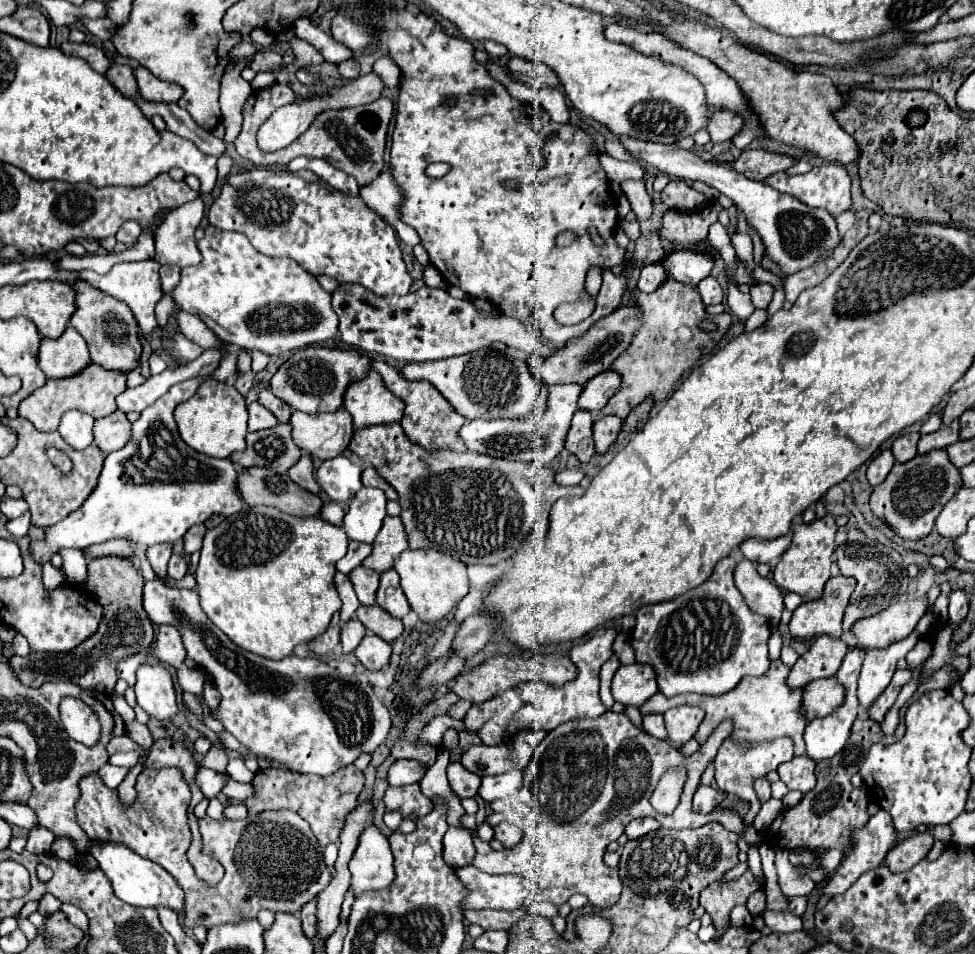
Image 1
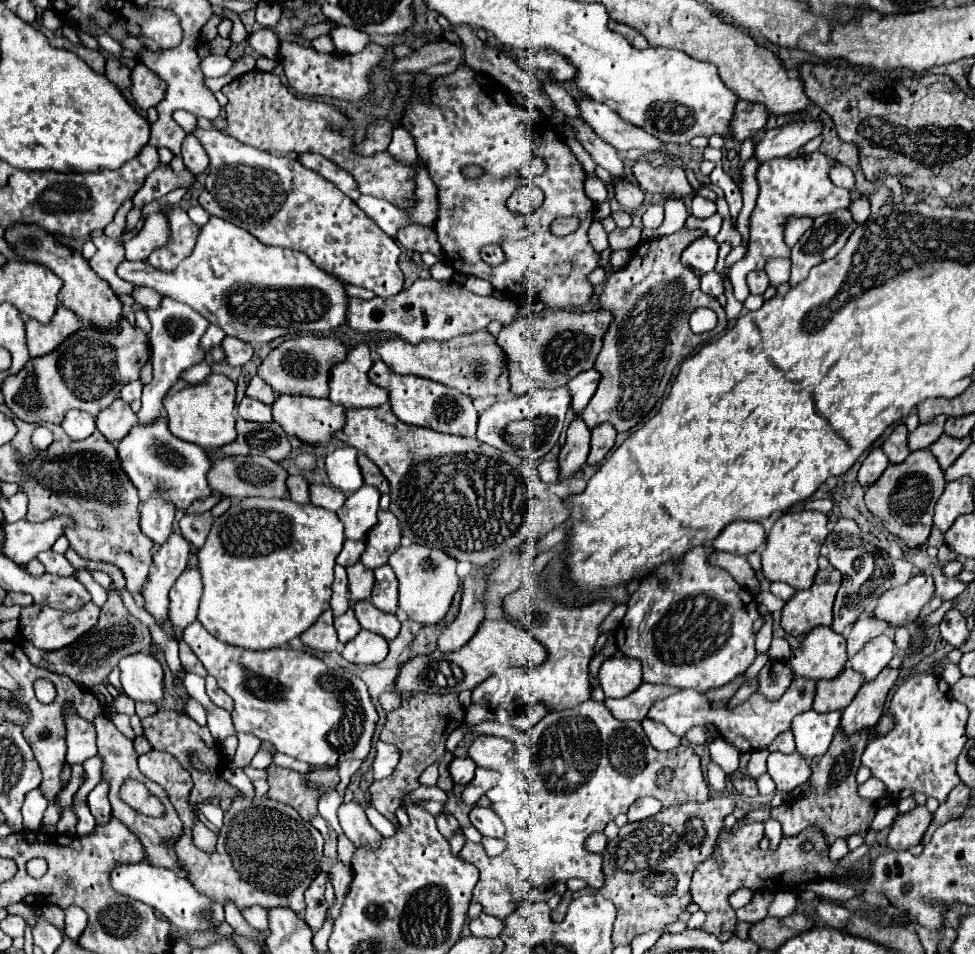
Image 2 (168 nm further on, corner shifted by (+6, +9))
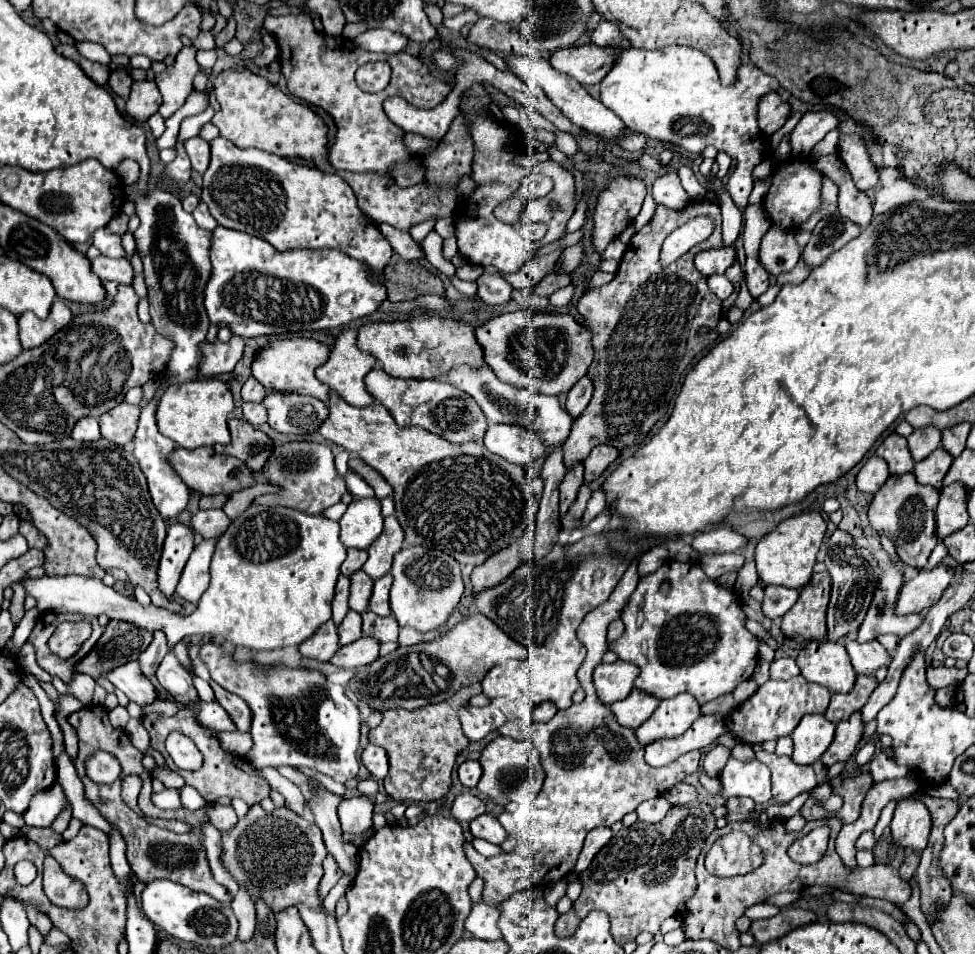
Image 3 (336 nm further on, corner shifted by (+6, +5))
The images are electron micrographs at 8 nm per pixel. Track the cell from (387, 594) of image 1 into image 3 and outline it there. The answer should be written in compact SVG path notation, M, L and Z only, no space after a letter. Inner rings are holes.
M385 574L383 578L379 578L375 582L369 608L379 616L389 616L391 614L391 606L389 606L389 588L391 588L391 584L393 584L391 574Z

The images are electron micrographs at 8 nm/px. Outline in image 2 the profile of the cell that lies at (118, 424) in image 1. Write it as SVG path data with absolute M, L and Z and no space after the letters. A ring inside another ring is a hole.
M119 398L109 408L99 412L95 422L97 422L97 430L109 442L117 442L133 428L133 424L137 424L137 416L133 414L131 406Z

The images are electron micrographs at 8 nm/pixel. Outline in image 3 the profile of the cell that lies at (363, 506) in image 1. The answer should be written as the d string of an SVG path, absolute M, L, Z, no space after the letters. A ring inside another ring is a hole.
M355 498L349 504L343 518L339 520L339 526L341 526L341 542L345 548L371 546L383 530L383 516L381 516L379 500Z

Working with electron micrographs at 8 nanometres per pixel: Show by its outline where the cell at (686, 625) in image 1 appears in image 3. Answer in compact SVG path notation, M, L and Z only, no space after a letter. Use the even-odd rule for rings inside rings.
M669 560L657 572L643 576L637 590L629 596L621 612L621 620L625 624L625 632L621 638L609 642L609 650L615 652L619 660L627 660L641 668L635 688L655 696L657 700L689 692L699 704L711 702L733 692L739 682L749 680L757 666L757 636L743 626L745 614L741 610L741 600L733 590L723 590L715 580L709 580L697 564ZM665 580L669 582L667 596L659 590Z

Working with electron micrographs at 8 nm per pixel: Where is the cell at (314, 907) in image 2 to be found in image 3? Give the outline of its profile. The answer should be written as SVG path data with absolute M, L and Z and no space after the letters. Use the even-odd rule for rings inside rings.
M327 854L325 862L323 862L323 868L325 868L325 876L323 876L321 884L319 884L319 896L321 898L325 898L329 894L329 890L337 884L337 880L343 876L343 872L339 870L339 866L337 866L337 862L335 862L335 858L331 854Z

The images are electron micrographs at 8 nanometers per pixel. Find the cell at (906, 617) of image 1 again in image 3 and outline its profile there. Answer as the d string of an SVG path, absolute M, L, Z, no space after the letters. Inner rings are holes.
M939 564L935 568L923 568L919 574L903 584L903 592L899 594L899 606L895 612L899 614L915 614L923 608L931 608L941 594L947 590L955 576L951 566Z

